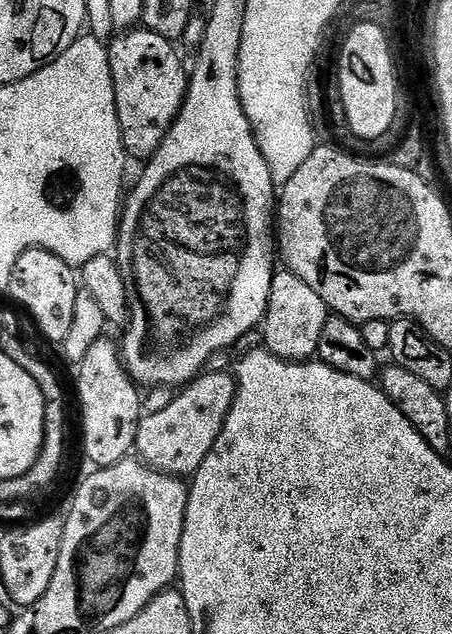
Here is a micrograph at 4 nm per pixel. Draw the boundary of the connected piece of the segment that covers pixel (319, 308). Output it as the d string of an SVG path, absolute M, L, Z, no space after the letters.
M278 270L270 286L267 311L261 327L265 339L263 345L279 359L306 362L318 352L321 332L330 314L321 297L309 288L304 279L289 270Z

